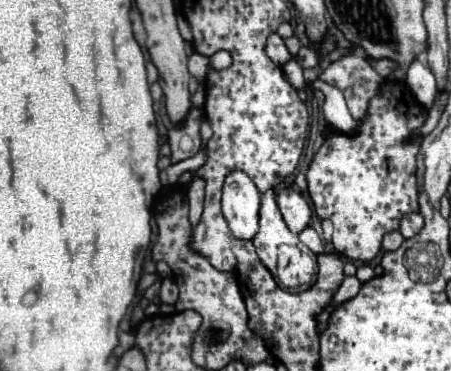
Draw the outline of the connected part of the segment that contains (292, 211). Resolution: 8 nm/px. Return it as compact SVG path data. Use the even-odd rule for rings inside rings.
M284 189L278 193L278 207L282 211L282 217L292 233L300 233L304 227L308 227L312 211L304 197L296 191Z

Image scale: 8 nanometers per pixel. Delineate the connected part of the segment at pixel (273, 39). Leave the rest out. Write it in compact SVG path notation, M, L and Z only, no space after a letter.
M272 33L268 37L268 43L266 43L266 53L272 61L276 61L276 65L284 65L288 59L292 59L292 55L288 53L286 45L284 45L284 39L276 33Z

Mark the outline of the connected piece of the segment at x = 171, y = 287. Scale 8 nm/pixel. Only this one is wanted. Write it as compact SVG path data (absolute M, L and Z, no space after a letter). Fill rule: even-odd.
M164 279L162 281L162 289L160 289L160 301L162 303L168 303L168 305L174 305L176 299L178 299L176 283L172 279Z

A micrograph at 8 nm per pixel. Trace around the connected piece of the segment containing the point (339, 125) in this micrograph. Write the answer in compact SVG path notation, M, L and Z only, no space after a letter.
M316 81L314 83L316 89L320 89L324 93L324 119L326 119L326 125L338 133L344 133L344 135L356 135L358 133L358 121L352 119L348 107L346 107L346 101L344 101L344 95L340 93L340 89L324 83L324 81Z

